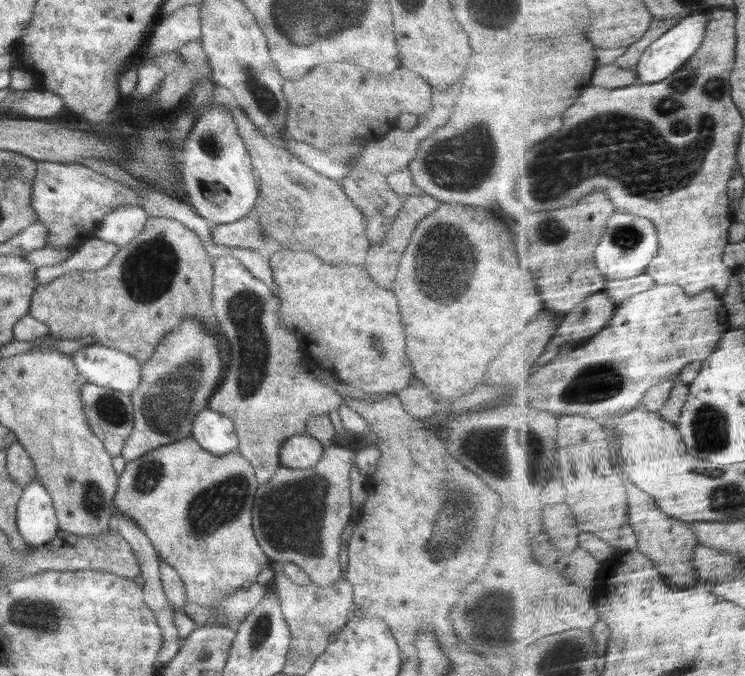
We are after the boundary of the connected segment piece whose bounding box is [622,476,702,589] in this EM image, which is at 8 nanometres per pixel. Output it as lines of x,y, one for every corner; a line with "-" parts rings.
622,476
622,478
626,480
626,486
630,488
628,492
630,492
632,506
630,506
629,520
640,541
637,550
652,558
669,584
688,589
698,585
700,580
698,569
694,567
693,556
696,547
702,545
699,534
687,524
687,520
680,520
662,510
657,505
656,499
638,486
634,486
634,483
628,480
628,476

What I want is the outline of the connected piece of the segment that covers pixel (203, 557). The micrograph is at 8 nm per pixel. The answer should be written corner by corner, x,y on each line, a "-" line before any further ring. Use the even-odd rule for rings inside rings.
190,436
158,446
158,449
144,454
144,457
126,463
118,481
114,516
116,512
121,512
131,518
154,545
160,559
177,570
184,583
187,602
210,607
225,598
226,594
243,588
246,582
256,582
264,567
274,566
264,556
253,533
252,509
258,488
254,469
240,452
216,457
204,451
196,439

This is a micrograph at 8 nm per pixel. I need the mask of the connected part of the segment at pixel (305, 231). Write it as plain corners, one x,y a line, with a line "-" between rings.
225,95
223,107
231,112
236,121
238,134
245,144
251,156
254,172
258,180
258,199
255,204
254,214
259,220
261,227
268,237
280,242
283,248
288,250
309,250
313,252
324,264
365,264
365,258
372,243
366,234
366,219
363,212
351,201
349,196
343,191
340,183
312,170
288,149
283,146
272,144
262,134
261,130
248,118
248,115
233,101

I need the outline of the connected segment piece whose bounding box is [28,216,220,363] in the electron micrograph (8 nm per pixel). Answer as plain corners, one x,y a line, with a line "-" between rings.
149,216
140,234
130,244
120,248
118,260
114,258
112,264
97,271
71,270
52,282
41,284
36,287
28,309
32,318
47,324
48,333
53,334
55,338
78,340
84,336
91,336
93,343
121,350
142,363
153,356
160,339
181,324
187,316
195,316
197,320
205,322
209,330
220,332
219,322
213,310
212,276
212,259
208,256
200,237
193,230
174,219

